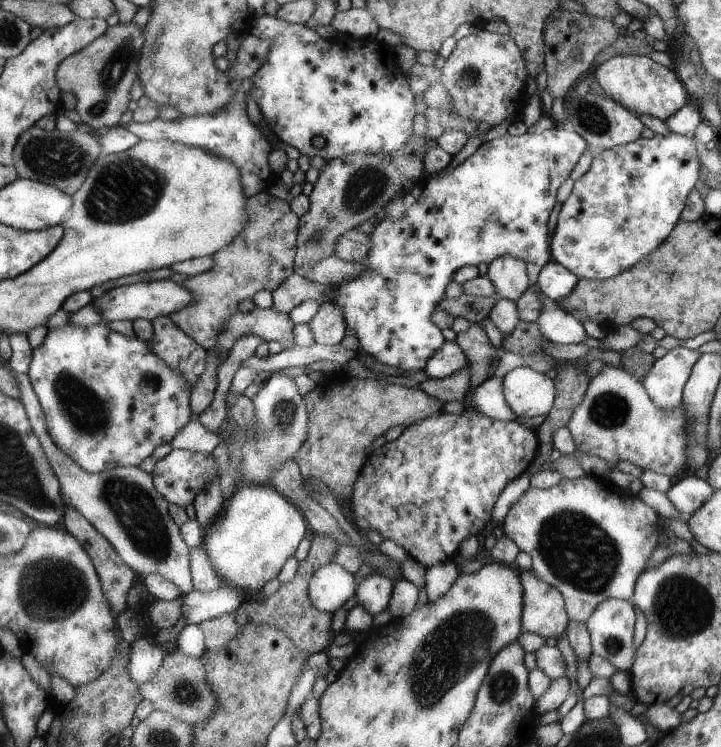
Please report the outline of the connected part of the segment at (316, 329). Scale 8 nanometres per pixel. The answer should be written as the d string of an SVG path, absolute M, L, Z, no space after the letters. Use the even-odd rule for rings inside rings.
M326 300L308 323L313 342L318 345L335 346L340 344L346 331L341 310Z

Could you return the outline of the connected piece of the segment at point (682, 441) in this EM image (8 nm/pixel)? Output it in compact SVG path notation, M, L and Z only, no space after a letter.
M602 361L601 364L597 374L588 381L582 400L573 410L566 425L573 438L576 453L601 458L611 468L615 467L618 460L627 460L641 470L649 470L672 480L679 478L689 464L689 458L687 458L689 454L685 452L685 448L689 446L687 428L685 428L687 410L683 408L683 402L679 402L679 406L673 410L661 410L653 405L645 388L624 370L624 366L615 366L611 362Z

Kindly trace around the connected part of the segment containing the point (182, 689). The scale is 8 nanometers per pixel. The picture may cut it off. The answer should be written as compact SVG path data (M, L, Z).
M177 649L164 654L153 677L139 686L139 694L142 700L149 700L155 709L167 712L187 724L205 720L215 711L215 696L210 690L209 682L206 681L205 666L199 659L186 656Z

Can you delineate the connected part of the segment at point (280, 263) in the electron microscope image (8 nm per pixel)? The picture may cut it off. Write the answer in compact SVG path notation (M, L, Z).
M259 192L257 195L246 198L246 213L249 214L246 227L231 243L212 256L212 266L206 272L187 277L182 287L194 294L194 300L186 308L171 312L170 320L182 330L186 336L203 349L211 349L218 342L219 332L223 332L227 320L237 311L243 300L251 299L260 290L273 291L294 270L294 255L297 251L298 217L295 216L290 204L285 200L272 197L268 192Z

